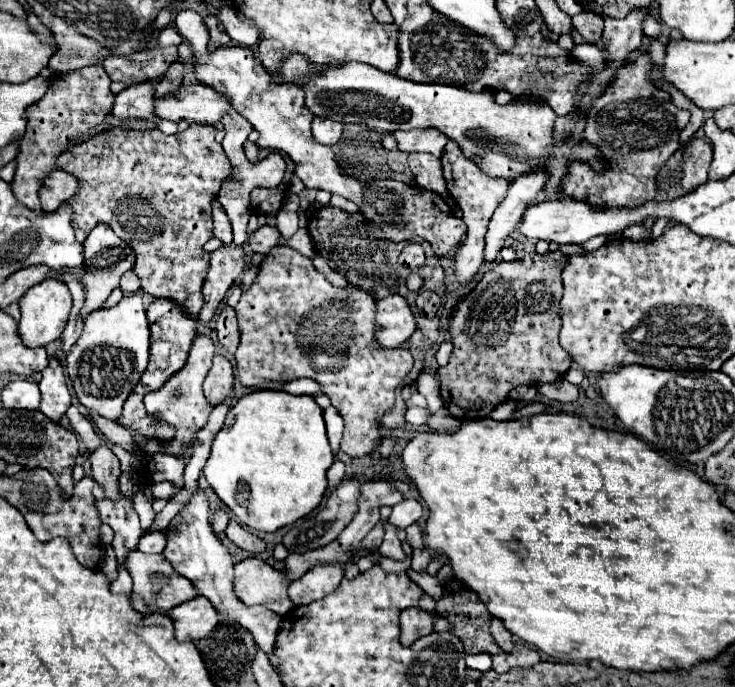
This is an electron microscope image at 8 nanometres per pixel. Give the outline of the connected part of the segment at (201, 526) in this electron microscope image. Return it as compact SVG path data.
M200 489L192 495L188 505L174 517L170 531L166 531L166 539L168 539L168 543L166 543L166 549L164 549L164 557L172 563L176 573L190 579L194 583L196 591L206 595L214 603L216 611L222 615L222 619L246 627L254 635L260 649L266 655L272 655L276 633L278 633L282 617L278 613L266 609L266 607L242 605L240 599L234 595L234 589L232 589L234 563L230 559L228 549L220 543L220 539L214 535L214 531L210 527L208 499L204 497L204 493Z

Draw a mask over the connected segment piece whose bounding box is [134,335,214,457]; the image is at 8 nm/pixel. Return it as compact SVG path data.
M198 335L190 347L188 361L182 367L182 371L174 373L160 389L150 391L144 397L144 407L148 411L148 415L152 415L152 419L156 419L156 423L168 423L170 427L176 429L176 435L170 441L166 441L166 439L134 441L136 451L140 451L144 457L152 457L158 453L166 453L166 455L174 455L174 457L186 457L192 451L192 439L208 423L208 415L212 411L210 401L202 393L202 383L210 371L212 355L214 355L212 339L206 335Z

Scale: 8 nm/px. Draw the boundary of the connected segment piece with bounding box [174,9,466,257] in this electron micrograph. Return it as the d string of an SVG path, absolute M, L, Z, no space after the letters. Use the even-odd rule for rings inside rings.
M184 9L180 15L176 15L174 27L192 47L196 79L228 95L234 103L234 109L260 133L256 145L262 149L284 151L296 163L296 177L306 187L324 189L354 201L360 207L360 213L368 221L376 223L388 241L408 241L410 237L422 237L432 245L436 257L450 257L450 253L460 247L466 237L466 225L460 217L452 215L450 207L444 203L444 199L440 199L440 195L420 187L410 187L408 183L394 179L360 181L352 175L346 175L338 165L332 147L326 147L314 139L310 129L314 115L306 111L302 89L296 85L272 85L270 73L260 63L256 63L254 51L250 47L226 45L210 51L208 27L204 25L202 17L190 9Z

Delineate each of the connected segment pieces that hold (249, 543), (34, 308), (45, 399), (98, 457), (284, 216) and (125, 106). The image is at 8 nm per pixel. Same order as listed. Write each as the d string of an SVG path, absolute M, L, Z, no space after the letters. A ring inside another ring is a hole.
M230 521L228 527L226 527L226 537L240 549L252 553L252 555L260 555L264 549L266 549L266 543L254 535L252 531L248 531L246 527L242 527L238 521Z
M48 277L42 283L30 287L30 291L26 291L26 295L22 295L20 299L22 317L18 321L18 335L22 343L28 347L46 347L48 343L56 341L66 327L70 309L72 309L72 295L64 281Z
M50 355L50 363L42 371L42 381L38 385L42 391L40 411L44 415L48 415L50 419L58 421L66 413L66 409L70 407L70 391L66 387L64 369L62 369L58 357Z
M104 447L96 449L90 455L92 477L106 489L106 497L118 495L118 475L120 475L120 461L112 451L102 451Z
M280 209L276 213L276 227L280 229L280 235L284 239L290 239L298 231L298 213L290 213L290 211Z
M146 83L120 91L114 99L110 117L129 123L127 125L130 129L145 131L157 127L165 135L178 132L176 123L154 117L154 87Z

